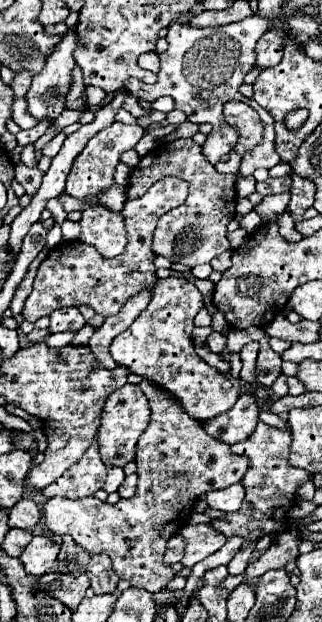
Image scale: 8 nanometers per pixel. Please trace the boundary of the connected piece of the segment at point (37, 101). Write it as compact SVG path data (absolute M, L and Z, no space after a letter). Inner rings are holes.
M69 29L63 33L63 39L59 45L55 45L53 53L49 55L49 61L45 63L45 69L33 77L31 89L27 93L29 113L37 119L41 117L59 117L65 109L69 85L73 81L73 51L81 45L79 35L75 29Z

